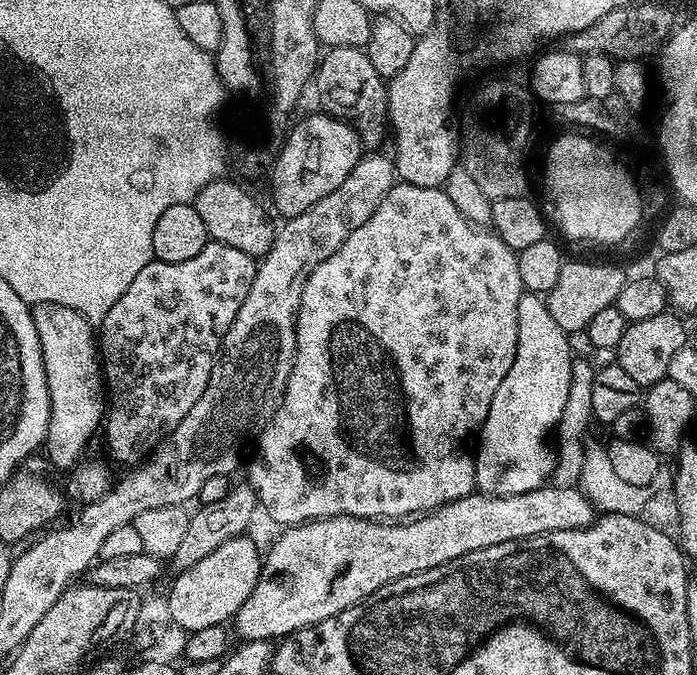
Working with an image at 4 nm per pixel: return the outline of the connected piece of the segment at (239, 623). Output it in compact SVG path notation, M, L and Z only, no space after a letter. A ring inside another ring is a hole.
M545 486L526 494L509 496L486 496L477 490L470 496L463 496L433 512L408 518L403 522L367 520L357 516L329 516L326 520L307 520L304 524L293 524L281 531L284 533L273 542L269 552L263 553L260 580L254 590L250 590L250 598L246 598L246 602L242 602L236 612L234 632L244 642L279 642L306 626L314 626L326 618L334 618L334 614L362 602L370 594L398 578L406 578L422 570L434 570L434 566L442 566L474 550L486 550L486 546L498 546L502 542L525 540L531 536L545 536L548 532L558 530L578 530L593 523L597 516L597 509L579 487L560 489Z

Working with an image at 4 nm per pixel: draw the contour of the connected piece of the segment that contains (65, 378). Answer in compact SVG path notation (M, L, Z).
M40 304L33 309L32 315L38 330L37 343L42 346L51 398L44 452L54 468L70 470L79 463L78 456L95 430L97 432L101 427L106 414L106 392L98 342L91 321L70 307Z

